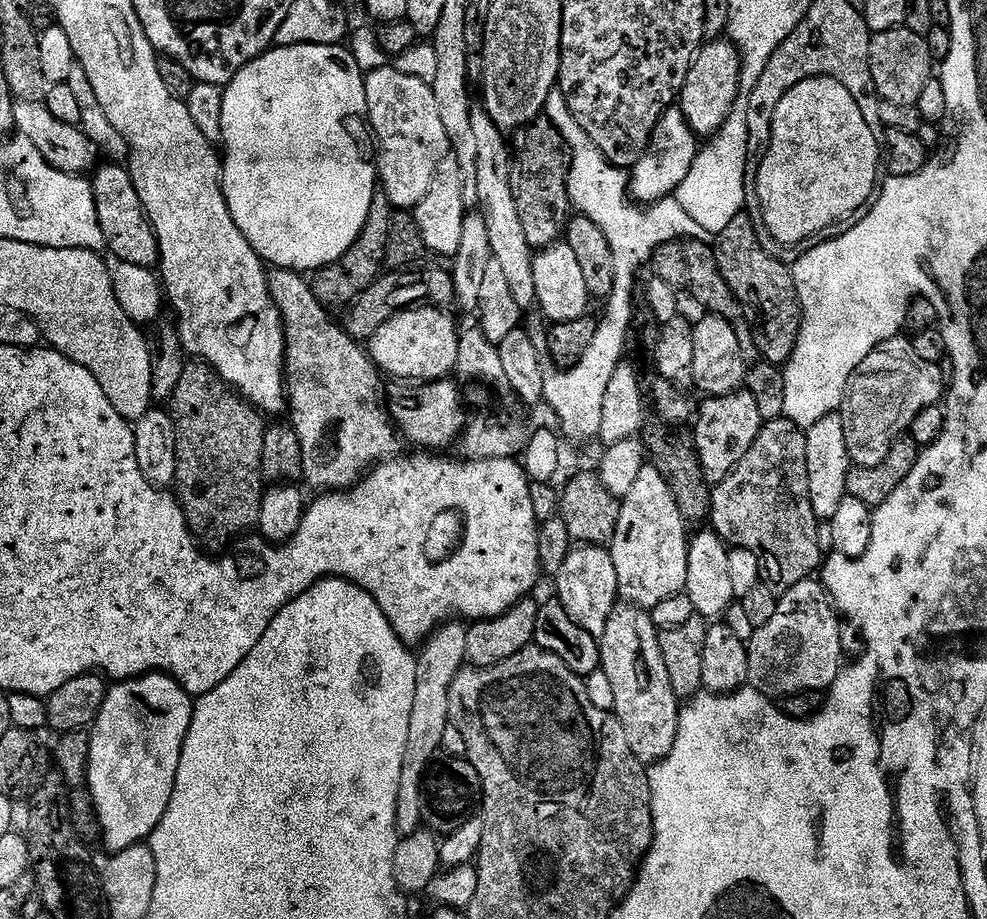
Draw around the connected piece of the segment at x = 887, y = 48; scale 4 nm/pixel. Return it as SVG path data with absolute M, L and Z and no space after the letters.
M907 26L875 33L870 42L870 74L874 74L874 86L885 105L893 104L891 107L896 110L911 109L918 102L918 98L922 98L922 89L926 82L934 78L934 61L927 39L914 34Z

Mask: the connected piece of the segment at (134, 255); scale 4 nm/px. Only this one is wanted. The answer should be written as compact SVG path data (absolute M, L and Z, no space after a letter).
M108 162L105 165L105 168L97 167L90 180L94 206L98 210L98 226L102 226L104 248L112 251L119 263L155 269L160 263L158 238L138 198L138 190L134 190L132 175L127 167L119 163Z

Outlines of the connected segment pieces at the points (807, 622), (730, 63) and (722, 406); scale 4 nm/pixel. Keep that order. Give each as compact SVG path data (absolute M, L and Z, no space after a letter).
M809 578L798 582L798 586L783 589L776 602L774 618L756 629L746 641L748 684L769 698L783 698L799 692L824 692L831 688L846 664L840 623L836 605L819 579Z
M716 38L705 43L696 53L690 74L678 97L678 107L684 111L688 124L700 138L715 136L733 108L737 107L740 87L740 53L728 38Z
M747 390L731 392L729 396L709 396L703 402L705 404L701 408L699 405L694 416L694 441L705 478L715 486L735 470L742 458L746 458L750 446L754 446L758 438L762 421L758 414L758 402L754 402L754 394Z

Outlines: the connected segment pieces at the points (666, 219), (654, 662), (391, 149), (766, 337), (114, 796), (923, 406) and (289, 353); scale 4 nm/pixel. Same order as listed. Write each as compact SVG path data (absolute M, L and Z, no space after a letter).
M554 90L550 94L546 116L547 119L551 120L553 126L560 131L560 137L563 138L567 155L570 157L567 166L569 205L577 213L590 218L596 223L598 230L602 230L602 234L606 234L606 242L610 242L610 254L614 254L614 262L616 263L614 278L618 282L632 280L643 268L647 269L652 263L652 256L655 251L663 244L680 242L685 238L697 240L703 244L713 243L714 235L709 230L706 230L705 227L701 227L697 222L694 222L694 219L686 214L685 207L680 206L676 199L658 200L643 206L631 199L629 173L623 168L614 167L601 154L598 146L594 146L594 142L590 142L590 134L586 134L586 130L582 130L582 126L578 126L578 118L574 118L574 114L570 114L570 106L566 102L564 95L558 90Z
M627 602L617 603L610 614L610 622L606 624L606 634L600 636L600 671L610 678L614 689L614 715L622 722L626 730L626 742L630 742L630 750L638 757L641 764L651 766L664 760L674 750L674 738L680 725L681 701L674 686L670 686L670 674L666 671L666 662L660 649L660 632L654 626L651 615L643 608Z
M393 66L367 73L364 85L370 128L378 141L379 187L393 209L415 210L422 198L426 198L426 190L430 190L438 162L450 154L446 126L442 126L432 85L399 73Z
M747 214L736 216L730 222L718 236L715 250L722 278L726 278L730 290L734 290L747 311L749 308L756 312L757 318L764 323L764 328L756 332L756 348L764 355L761 357L769 364L787 365L800 337L800 299L793 269L785 261L775 260L770 255L753 217L751 220Z
M163 672L134 676L109 687L106 702L102 702L102 710L90 729L90 762L86 781L100 819L102 844L109 848L109 853L130 850L130 846L145 843L158 822L162 822L162 814L166 814L166 806L170 806L170 798L174 794L178 762L190 730L193 707L193 697L184 691L174 677L166 676Z
M900 339L881 340L866 362L848 378L842 415L848 459L857 468L878 466L885 461L893 446L911 429L914 418L945 399L945 369L924 361L915 352L911 339Z
M272 268L268 272L268 289L284 327L286 412L292 415L290 425L301 443L303 483L320 488L316 490L351 490L373 466L393 459L402 445L402 437L382 403L381 373L369 353L365 349L363 352L357 341L328 317L331 316L329 309L318 302L311 283L301 273Z

